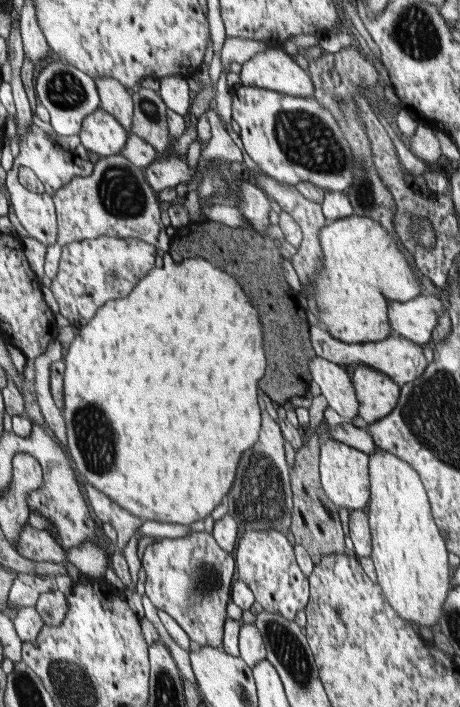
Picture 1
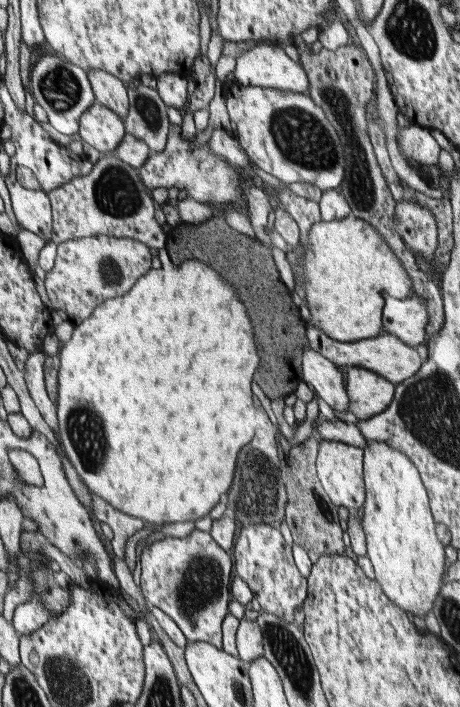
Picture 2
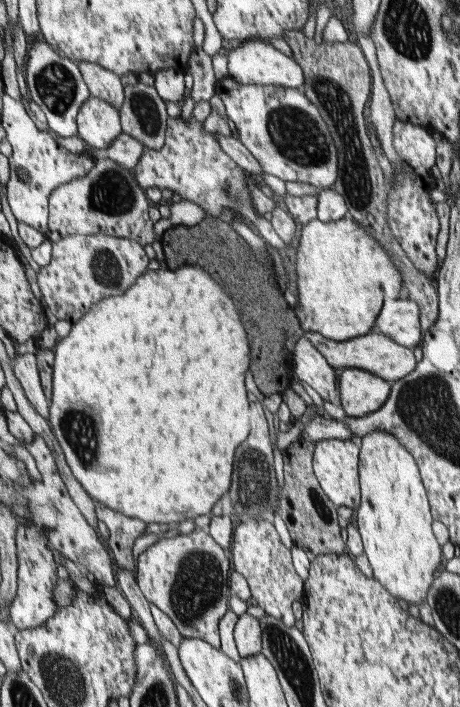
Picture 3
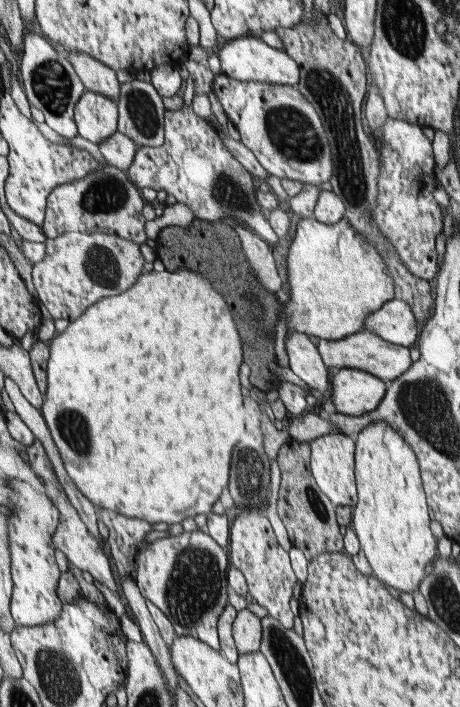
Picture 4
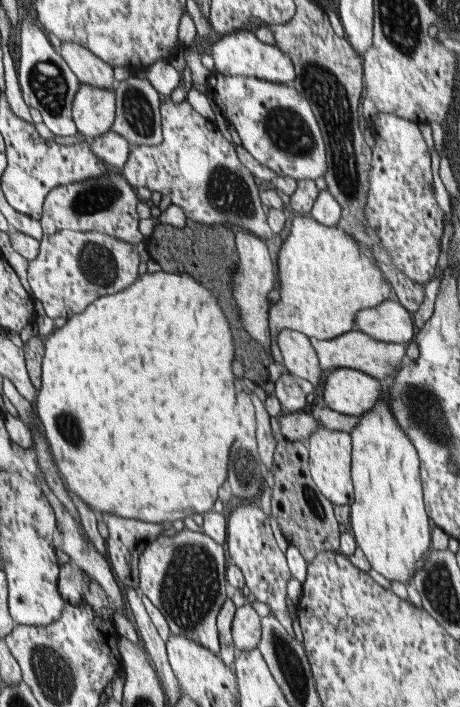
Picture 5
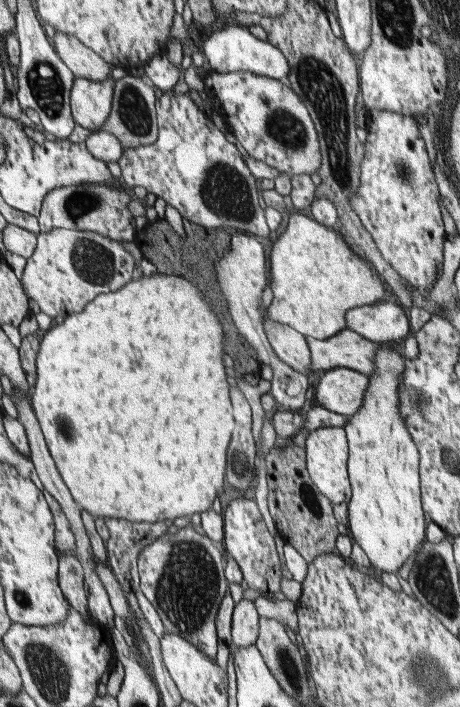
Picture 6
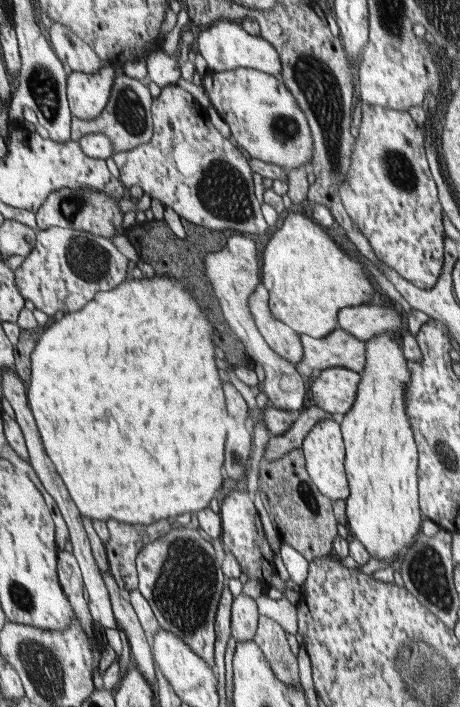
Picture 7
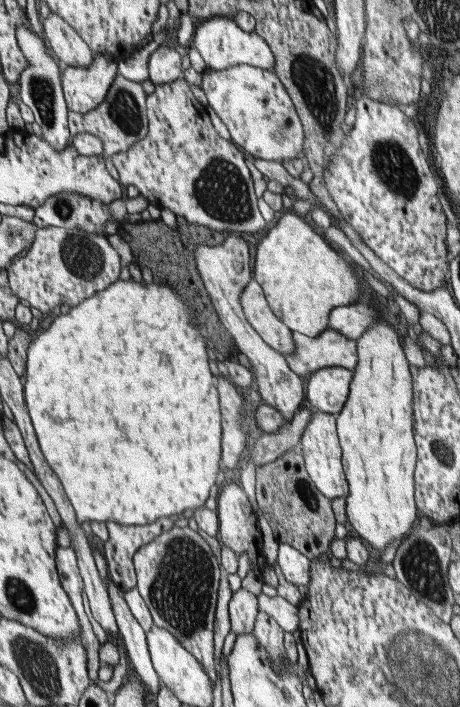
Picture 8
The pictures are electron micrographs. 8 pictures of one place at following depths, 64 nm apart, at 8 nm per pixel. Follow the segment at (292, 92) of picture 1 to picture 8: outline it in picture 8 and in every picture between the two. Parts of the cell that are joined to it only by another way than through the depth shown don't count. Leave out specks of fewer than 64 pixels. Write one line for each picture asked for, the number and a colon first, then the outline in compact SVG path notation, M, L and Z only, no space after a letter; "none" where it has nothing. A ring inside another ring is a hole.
2: M257 42L253 48L243 50L241 56L235 58L235 68L231 74L235 76L235 82L243 86L263 86L263 88L273 88L283 92L297 92L297 94L307 94L307 88L309 88L309 80L303 66L289 60L277 44L269 46L269 44Z
3: M241 40L241 46L227 50L227 76L237 84L261 84L261 86L287 86L299 90L305 76L303 68L285 54L277 52L267 40Z
4: M237 36L225 40L225 44L219 46L217 58L221 64L221 74L237 80L255 80L265 84L277 84L277 86L295 86L299 82L299 64L287 56L283 50L271 48L265 42L261 42L259 36Z
5: M235 30L229 34L221 34L221 38L217 38L211 46L209 46L209 56L213 58L213 72L227 76L227 74L241 74L241 76L255 76L255 78L263 78L269 82L281 82L281 84L289 84L291 80L295 80L295 68L291 58L287 58L277 46L273 44L265 44L261 42L253 30Z
6: M227 22L223 24L223 28L219 30L213 30L211 34L207 32L205 40L201 38L201 52L203 56L207 58L209 66L211 66L211 72L217 72L217 74L227 74L227 72L237 72L237 70L247 70L247 72L253 72L253 74L261 74L261 76L269 76L269 78L275 78L275 80L283 80L287 78L289 74L289 64L287 64L287 58L283 56L281 50L277 50L273 44L269 44L267 40L259 40L255 38L247 26L239 26L239 24L233 24L233 22Z
7: M215 20L213 24L207 24L205 28L201 26L195 36L193 50L203 56L203 60L207 62L207 68L211 72L225 72L225 70L235 70L241 66L255 68L255 70L261 70L261 72L267 72L273 76L279 76L279 72L281 72L281 60L279 60L279 54L275 52L275 48L265 38L253 36L247 30L243 30L239 22Z
8: M213 16L213 18L205 18L205 20L197 22L193 28L189 46L193 46L201 54L201 58L205 60L205 66L209 70L225 70L229 66L239 66L239 64L271 70L275 64L275 56L273 56L273 50L269 48L269 44L259 34L245 32L243 28L239 28L229 16L225 16L225 18Z

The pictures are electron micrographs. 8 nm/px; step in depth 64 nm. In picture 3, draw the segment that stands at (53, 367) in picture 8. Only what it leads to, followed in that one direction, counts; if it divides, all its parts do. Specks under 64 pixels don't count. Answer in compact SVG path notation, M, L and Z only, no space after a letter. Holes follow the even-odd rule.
M183 266L175 272L171 270L147 270L125 294L103 298L103 302L97 302L91 306L91 310L71 324L71 330L65 338L57 338L57 344L53 348L53 364L51 364L51 396L49 396L49 418L47 424L59 442L65 462L73 474L73 478L81 484L81 488L87 492L87 496L93 500L93 504L103 504L115 512L121 512L129 518L139 518L143 522L157 522L157 524L171 524L171 522L183 522L187 518L195 518L201 514L207 514L213 504L219 500L223 492L229 492L231 488L231 476L233 476L233 460L239 442L245 440L249 432L247 424L247 400L245 400L245 386L243 386L243 372L249 366L249 348L245 340L243 326L239 322L239 316L233 308L233 302L227 302L229 298L225 292L205 274L199 266ZM105 454L117 458L115 464L97 464L99 458L105 458Z

